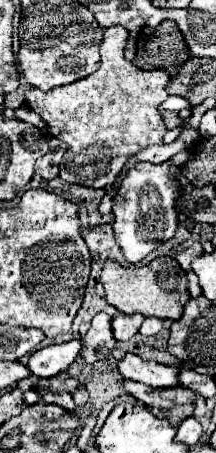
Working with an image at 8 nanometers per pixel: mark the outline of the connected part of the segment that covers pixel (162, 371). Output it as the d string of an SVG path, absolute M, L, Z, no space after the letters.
M126 354L118 362L118 370L128 380L136 380L146 386L154 386L154 388L178 386L178 372L180 372L178 366L164 366L158 362L146 362L146 360L138 358L136 354Z

